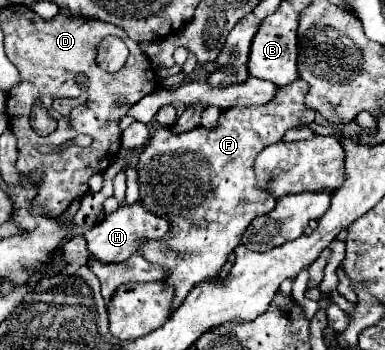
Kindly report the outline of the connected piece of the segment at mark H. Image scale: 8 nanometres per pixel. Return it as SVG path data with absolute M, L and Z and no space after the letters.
M136 201L134 205L122 205L114 213L106 215L100 223L96 223L90 231L84 233L88 241L88 251L92 257L106 261L106 263L120 263L128 259L130 255L138 253L138 247L144 241L158 241L166 235L168 231L168 221L164 217L158 217L152 213L142 201Z

